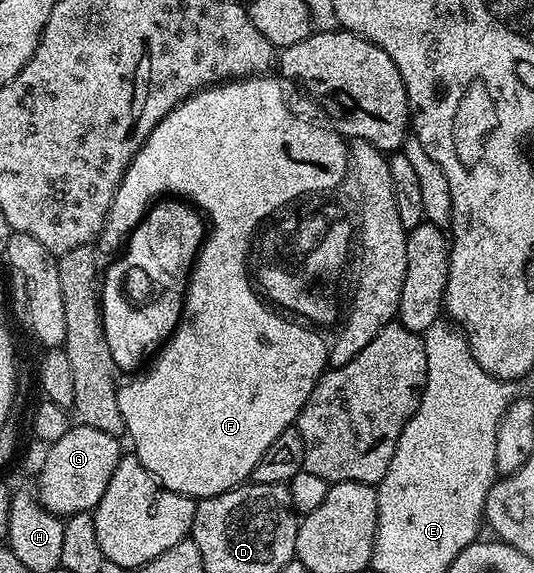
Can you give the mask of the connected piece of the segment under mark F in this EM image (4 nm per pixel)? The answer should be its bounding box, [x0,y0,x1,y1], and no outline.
[99,74,343,498]

